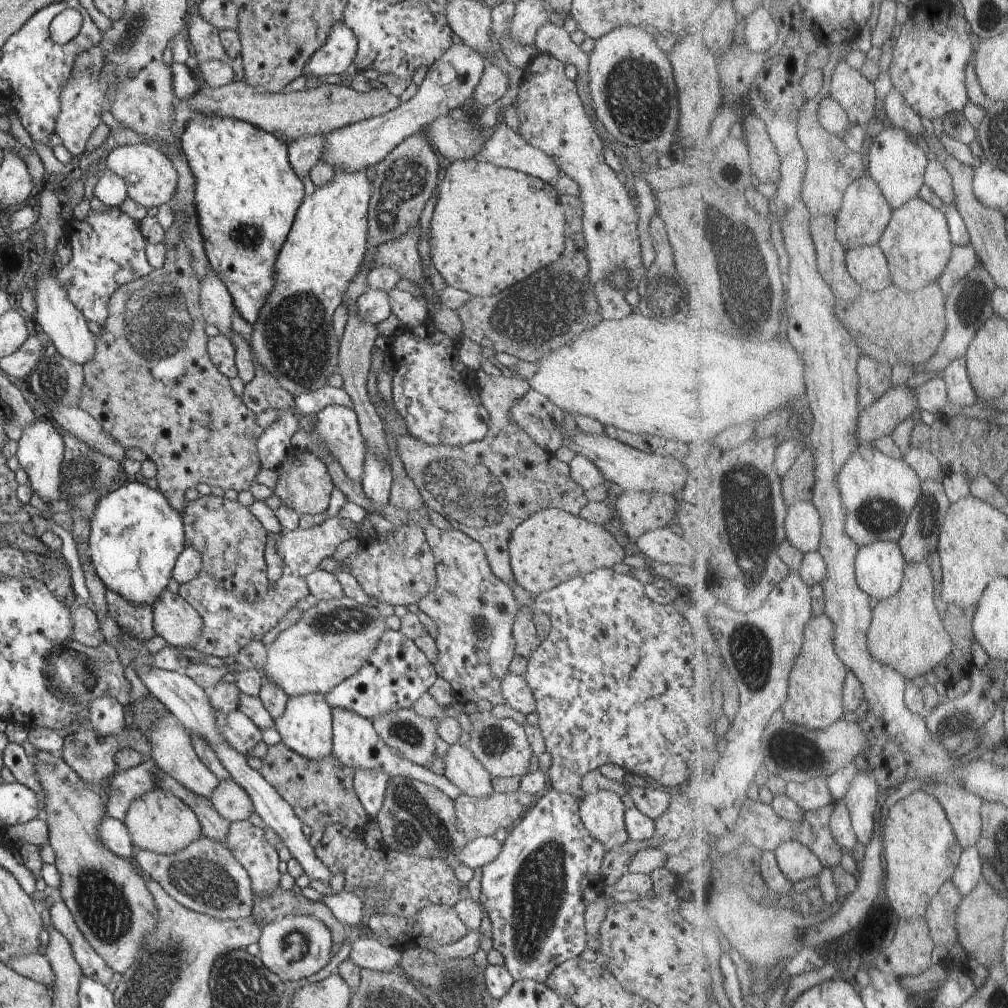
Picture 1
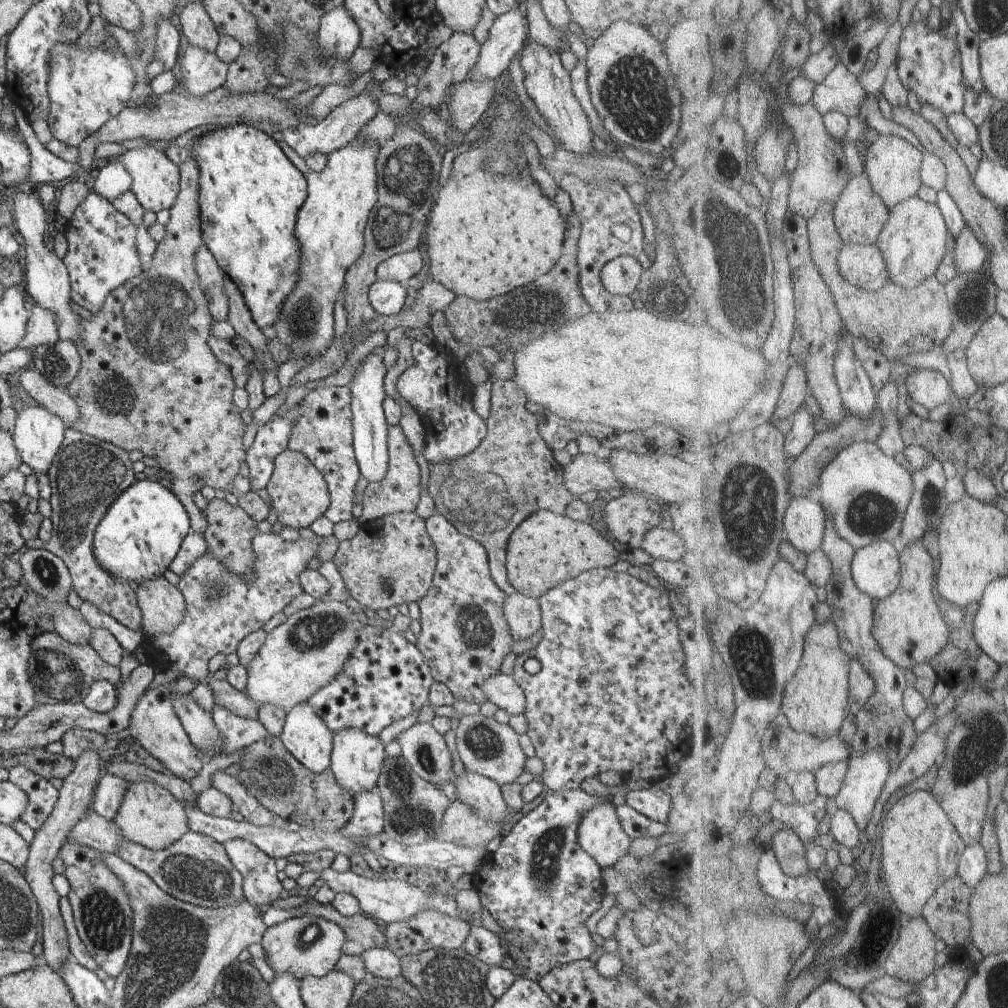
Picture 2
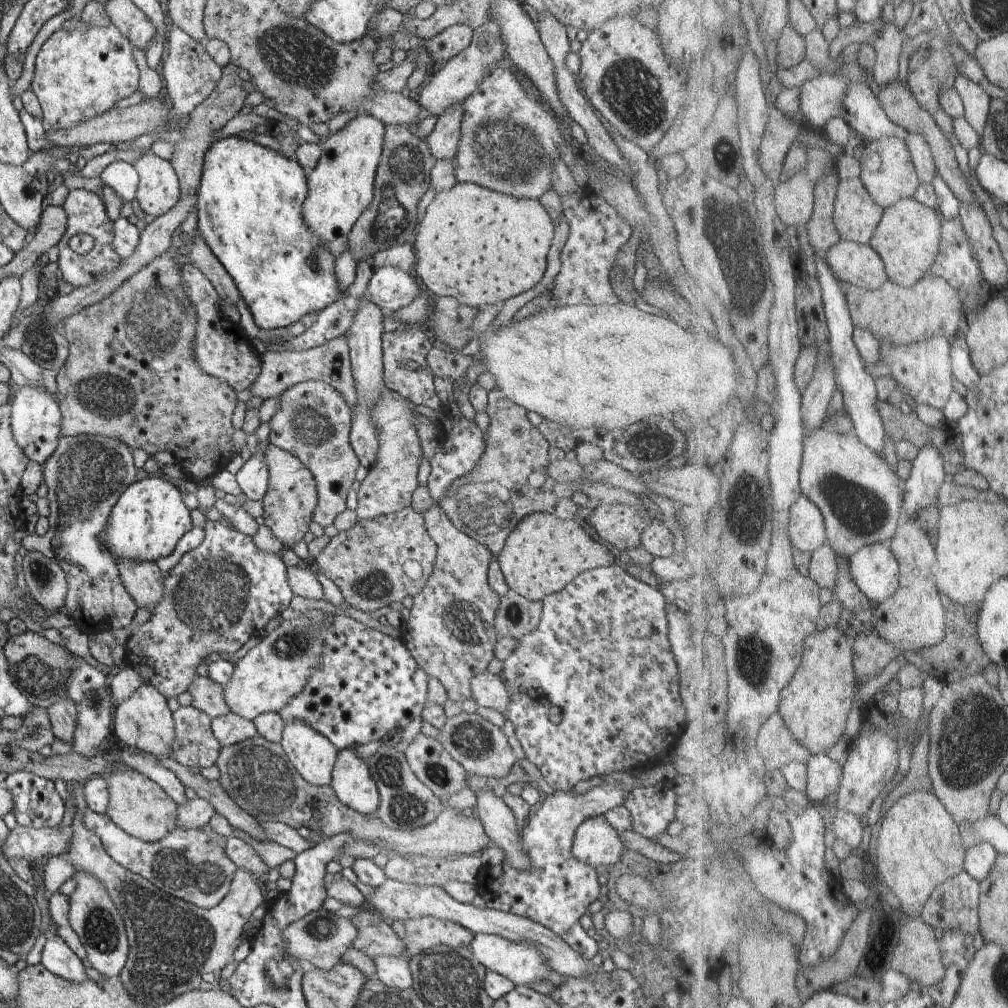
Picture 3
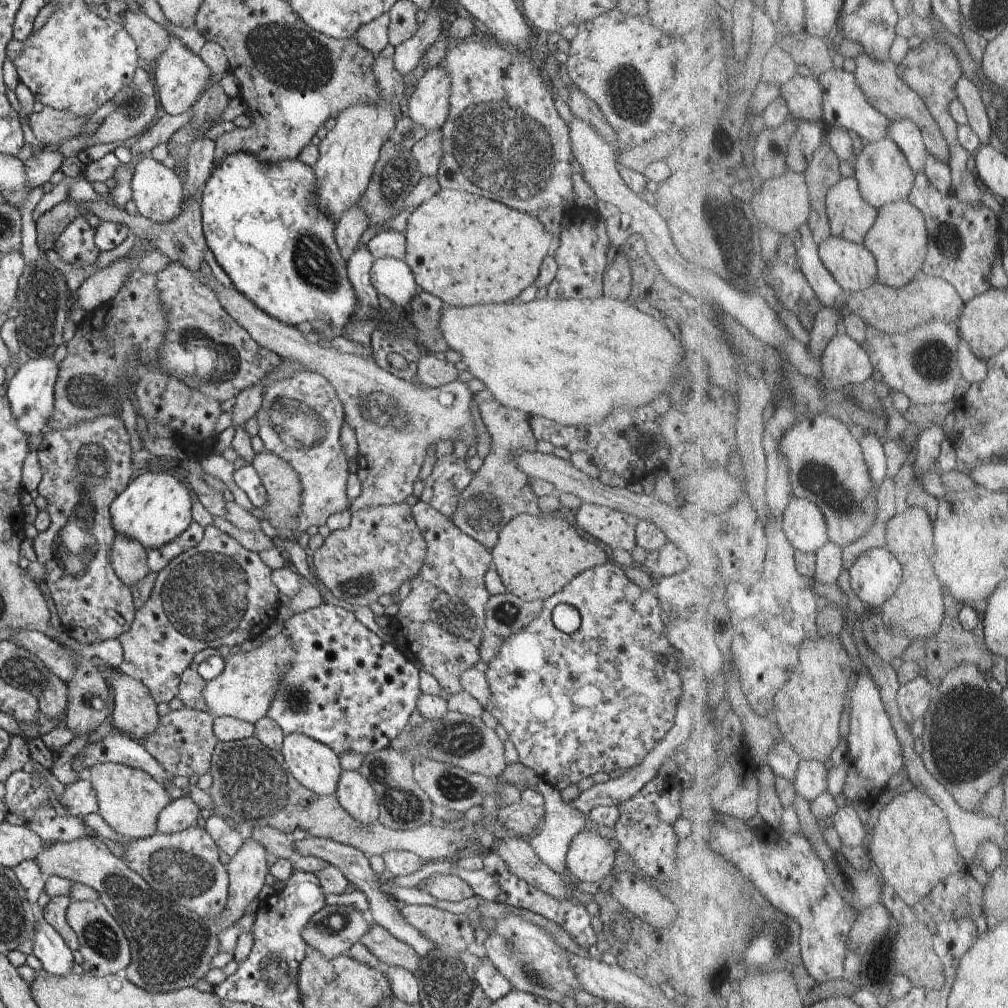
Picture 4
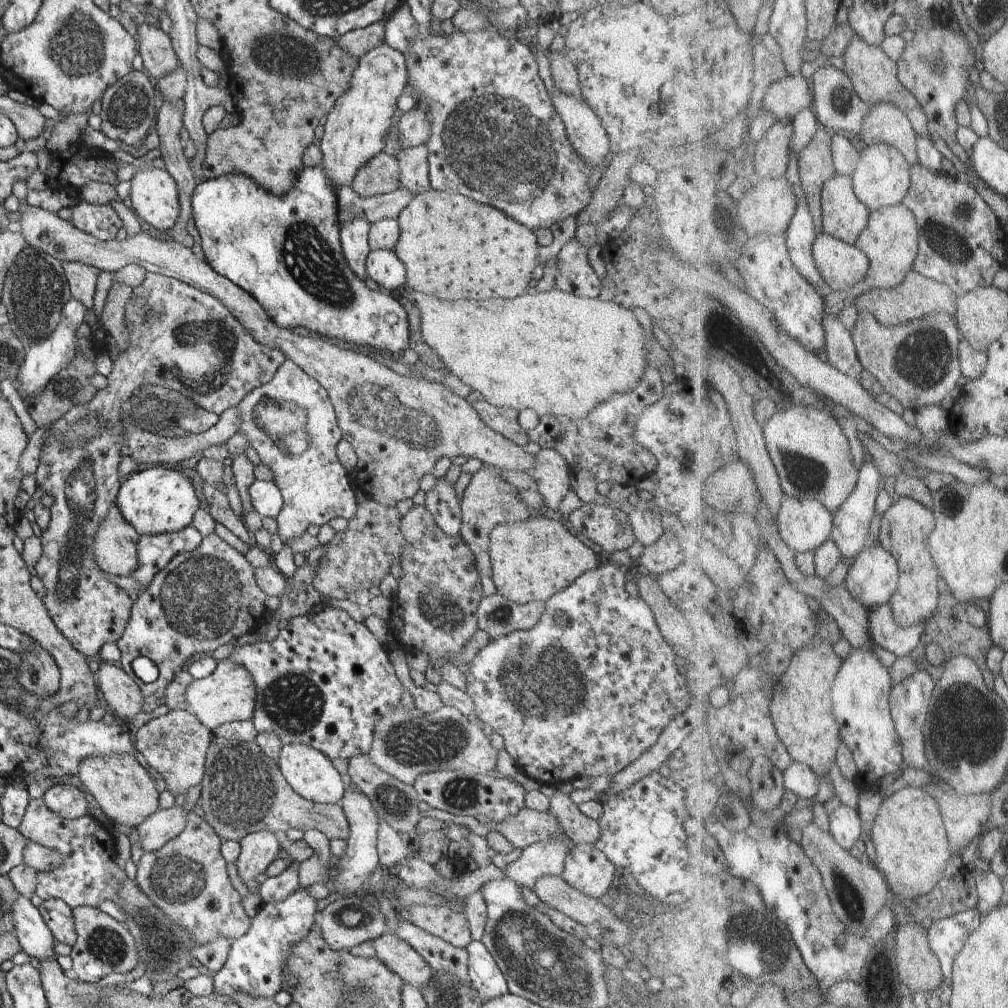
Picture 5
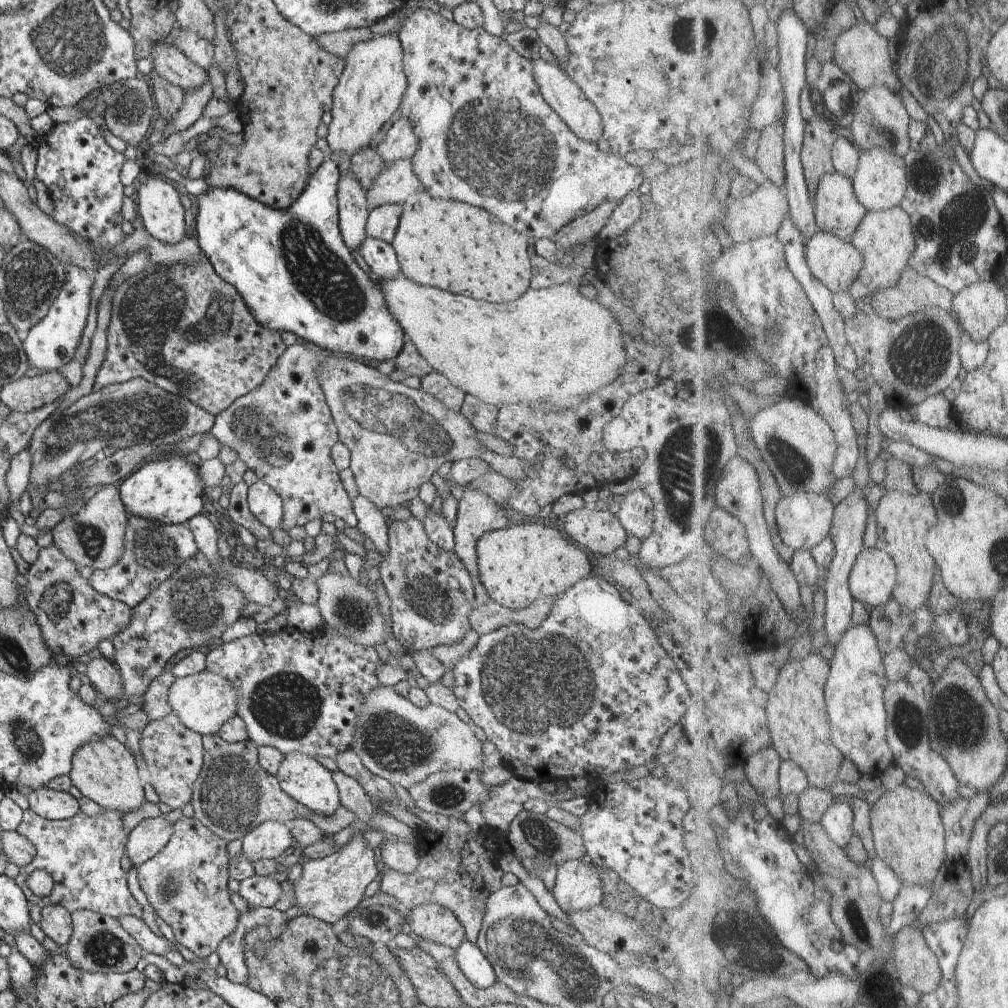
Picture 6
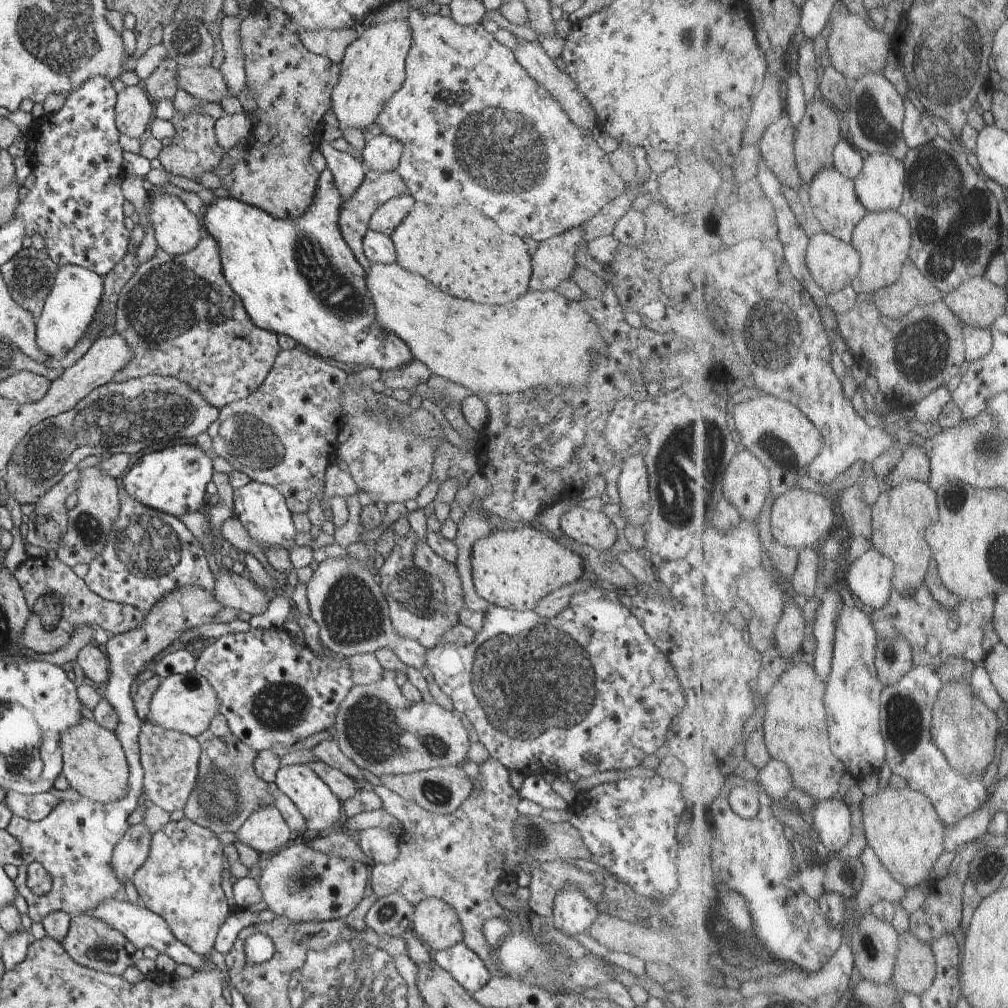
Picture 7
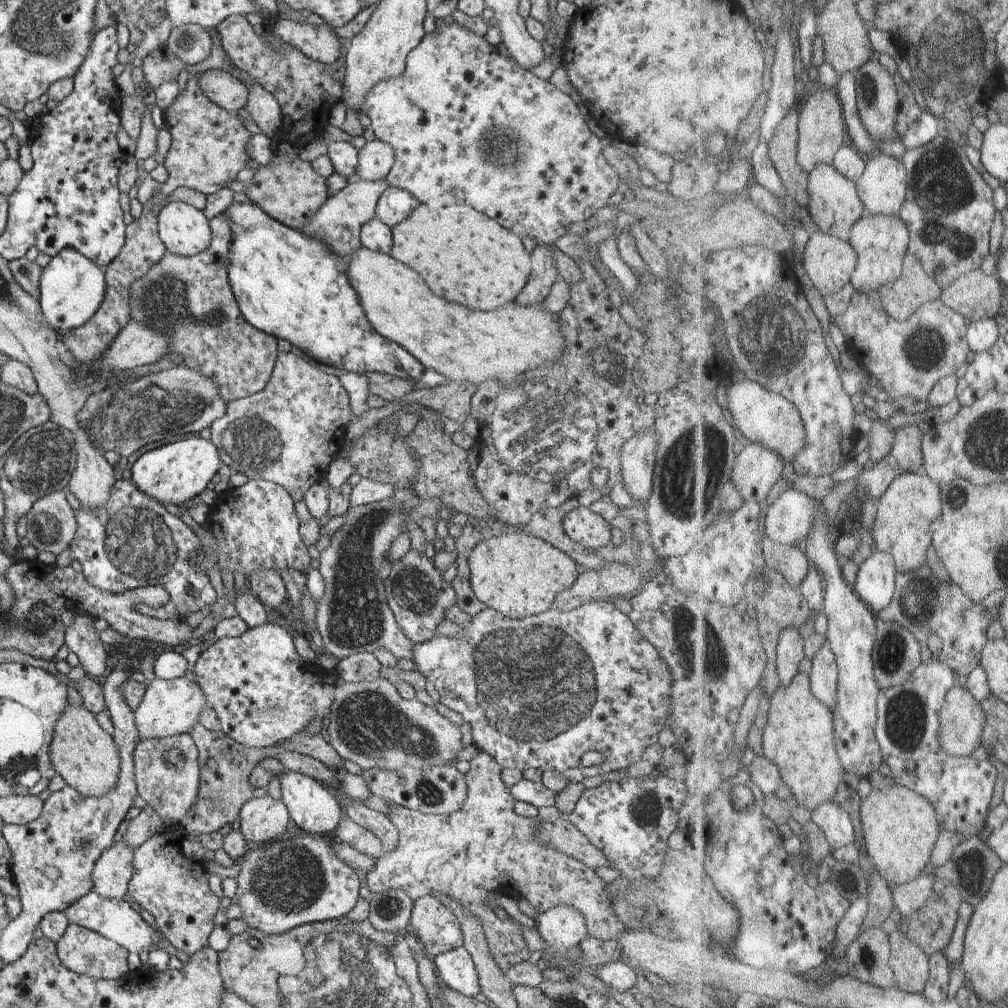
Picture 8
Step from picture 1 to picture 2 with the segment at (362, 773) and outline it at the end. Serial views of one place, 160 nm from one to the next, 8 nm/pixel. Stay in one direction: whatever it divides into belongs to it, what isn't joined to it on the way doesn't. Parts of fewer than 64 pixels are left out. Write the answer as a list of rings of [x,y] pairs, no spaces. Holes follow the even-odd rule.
[[[377,786],[368,792],[358,792],[354,797],[355,809],[352,818],[340,833],[348,836],[373,836],[384,832],[383,802]]]

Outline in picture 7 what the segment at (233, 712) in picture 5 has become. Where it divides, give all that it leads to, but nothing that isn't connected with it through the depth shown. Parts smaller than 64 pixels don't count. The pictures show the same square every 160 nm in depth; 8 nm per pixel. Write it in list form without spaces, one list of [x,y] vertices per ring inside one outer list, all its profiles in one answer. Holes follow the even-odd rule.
[[[194,670],[183,675],[170,675],[168,678],[162,680],[158,690],[152,695],[149,706],[150,714],[148,722],[152,724],[156,723],[163,729],[175,730],[197,737],[199,734],[209,729],[212,719],[219,713],[220,707],[221,704],[216,689],[206,680],[206,678]]]

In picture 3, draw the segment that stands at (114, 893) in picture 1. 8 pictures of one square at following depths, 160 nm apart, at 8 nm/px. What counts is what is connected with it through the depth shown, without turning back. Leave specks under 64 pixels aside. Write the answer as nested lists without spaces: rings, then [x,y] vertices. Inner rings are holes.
[[[85,870],[75,872],[74,880],[77,885],[69,896],[69,923],[84,945],[92,968],[104,977],[118,977],[126,964],[129,951],[123,918],[101,880]]]

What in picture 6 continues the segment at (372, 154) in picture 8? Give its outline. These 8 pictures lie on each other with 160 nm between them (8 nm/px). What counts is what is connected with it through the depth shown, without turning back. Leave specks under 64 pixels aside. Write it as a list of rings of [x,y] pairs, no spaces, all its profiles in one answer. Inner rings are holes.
[[[400,117],[398,121],[387,126],[387,131],[384,141],[378,143],[375,148],[381,157],[386,162],[410,159],[417,151],[419,144],[409,117]]]

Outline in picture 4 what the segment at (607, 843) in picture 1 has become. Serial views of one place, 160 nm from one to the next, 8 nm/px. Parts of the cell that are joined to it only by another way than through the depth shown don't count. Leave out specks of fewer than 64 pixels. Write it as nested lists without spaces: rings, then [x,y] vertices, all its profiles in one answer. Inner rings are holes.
[[[582,829],[570,841],[566,868],[579,881],[601,882],[613,868],[615,850],[607,838]]]

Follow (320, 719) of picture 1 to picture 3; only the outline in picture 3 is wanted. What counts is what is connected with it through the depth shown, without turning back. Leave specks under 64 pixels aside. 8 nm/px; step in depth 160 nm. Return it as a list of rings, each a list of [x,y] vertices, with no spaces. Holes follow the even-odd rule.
[[[304,721],[286,723],[281,745],[293,767],[310,784],[330,785],[338,749],[321,732]]]

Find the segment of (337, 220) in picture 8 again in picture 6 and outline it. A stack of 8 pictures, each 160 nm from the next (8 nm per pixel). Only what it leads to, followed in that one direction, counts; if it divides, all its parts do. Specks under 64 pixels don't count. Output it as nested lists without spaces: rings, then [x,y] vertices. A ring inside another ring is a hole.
[[[411,158],[390,160],[366,192],[368,210],[382,205],[403,205],[409,196],[423,192],[422,181],[414,172]]]

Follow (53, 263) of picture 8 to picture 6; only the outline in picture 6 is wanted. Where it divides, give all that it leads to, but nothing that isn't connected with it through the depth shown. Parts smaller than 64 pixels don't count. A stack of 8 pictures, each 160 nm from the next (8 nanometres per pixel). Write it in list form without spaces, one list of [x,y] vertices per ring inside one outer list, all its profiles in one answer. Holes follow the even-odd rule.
[[[65,264],[65,283],[58,298],[51,304],[47,315],[29,330],[27,338],[23,341],[30,367],[53,371],[60,369],[74,358],[82,330],[86,326],[93,286],[94,282],[92,284],[86,270],[76,265]]]

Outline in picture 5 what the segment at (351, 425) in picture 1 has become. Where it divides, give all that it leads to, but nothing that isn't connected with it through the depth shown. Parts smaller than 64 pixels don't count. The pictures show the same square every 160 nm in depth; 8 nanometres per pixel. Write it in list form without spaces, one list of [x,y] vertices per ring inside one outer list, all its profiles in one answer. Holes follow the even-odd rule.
[[[290,359],[280,365],[271,381],[247,394],[237,407],[241,420],[239,431],[246,434],[250,446],[259,453],[262,463],[273,470],[274,484],[281,490],[283,507],[276,519],[277,532],[284,544],[282,550],[273,556],[272,564],[289,579],[297,568],[294,565],[292,548],[290,544],[285,543],[287,540],[294,540],[294,538],[302,536],[310,524],[321,526],[337,516],[350,520],[356,514],[358,507],[356,492],[352,491],[347,470],[336,457],[336,445],[343,438],[343,430],[337,423],[335,408],[326,389]],[[291,432],[300,432],[300,436],[304,436],[304,440],[307,440],[308,444],[304,444],[304,448],[296,448],[296,440],[292,440],[292,444],[288,444],[288,440],[284,440],[284,437]]]

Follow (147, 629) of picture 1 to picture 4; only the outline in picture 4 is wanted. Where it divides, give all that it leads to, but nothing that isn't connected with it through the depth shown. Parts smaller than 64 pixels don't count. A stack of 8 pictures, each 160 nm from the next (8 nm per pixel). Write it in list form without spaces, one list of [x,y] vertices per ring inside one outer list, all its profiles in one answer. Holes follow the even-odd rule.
[[[102,415],[69,429],[50,427],[36,452],[43,474],[37,490],[47,500],[51,523],[47,530],[37,534],[33,548],[37,561],[46,567],[45,584],[54,599],[62,630],[82,644],[116,639],[131,627],[135,619],[130,589],[118,578],[110,562],[117,532],[109,510],[112,501],[131,483],[134,465],[130,436],[120,416]]]

